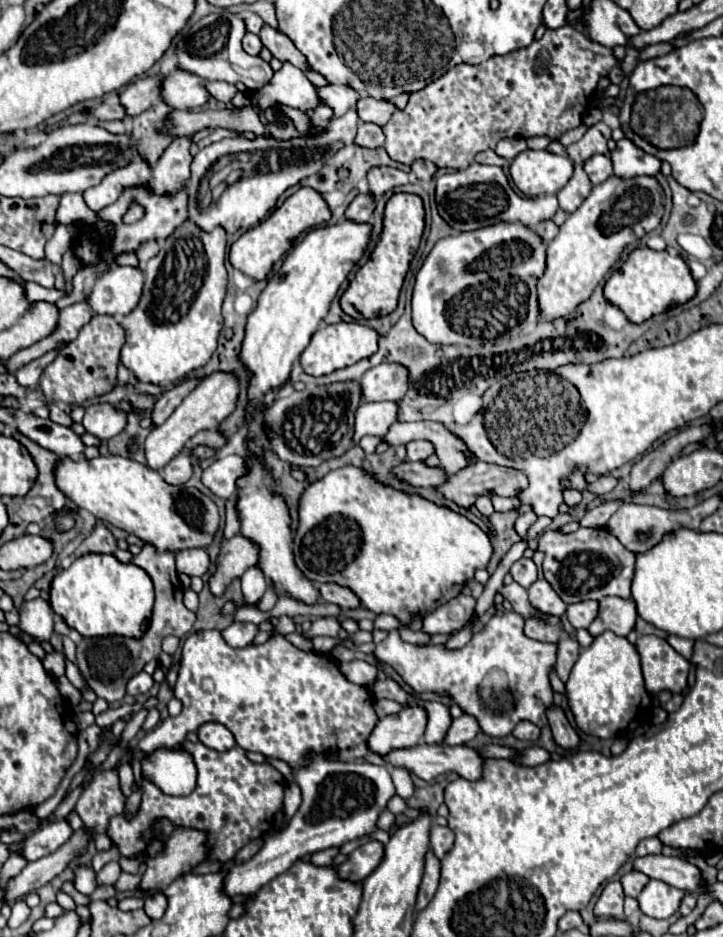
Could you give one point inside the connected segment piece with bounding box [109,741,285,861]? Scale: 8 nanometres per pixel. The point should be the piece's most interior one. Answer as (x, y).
(235, 800)

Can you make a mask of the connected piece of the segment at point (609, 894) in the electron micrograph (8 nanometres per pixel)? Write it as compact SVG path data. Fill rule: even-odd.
M609 881L595 903L595 915L597 917L615 917L615 919L625 919L623 915L623 887L619 881Z

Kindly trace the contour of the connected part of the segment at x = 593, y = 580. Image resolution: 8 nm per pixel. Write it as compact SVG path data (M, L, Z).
M579 527L575 533L547 529L539 539L539 551L545 553L543 575L569 605L585 599L603 599L607 595L629 597L631 577L635 577L635 555L627 551L607 529Z

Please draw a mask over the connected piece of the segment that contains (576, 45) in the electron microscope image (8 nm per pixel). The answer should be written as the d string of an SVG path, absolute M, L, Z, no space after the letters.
M563 25L559 29L547 29L541 39L535 39L529 47L511 51L503 57L491 57L479 65L459 63L443 77L427 85L417 93L411 93L403 111L395 111L391 121L383 127L385 149L393 161L411 165L417 159L433 161L439 169L467 169L479 151L495 149L505 137L537 137L545 135L551 141L559 141L565 131L581 125L591 97L595 95L601 77L617 65L613 49L603 47L587 39L577 27Z

